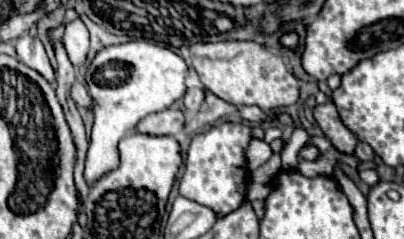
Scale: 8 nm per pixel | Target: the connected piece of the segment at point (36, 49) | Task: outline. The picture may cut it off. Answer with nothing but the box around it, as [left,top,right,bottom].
[16,33,54,81]

